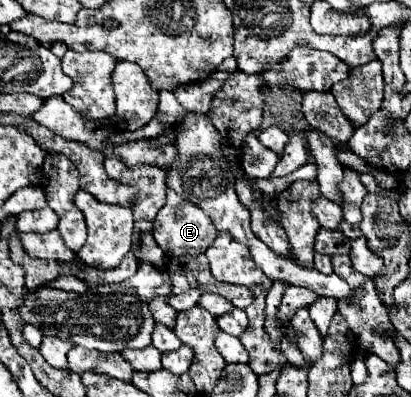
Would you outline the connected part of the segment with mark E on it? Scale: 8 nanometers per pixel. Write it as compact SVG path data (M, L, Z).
M169 191L167 203L159 209L159 213L153 221L153 237L167 257L177 257L177 255L187 255L187 253L189 255L205 253L207 247L217 237L217 233L219 231L213 227L211 219L205 215L205 211L201 207L197 207L191 201L179 197L173 191Z

